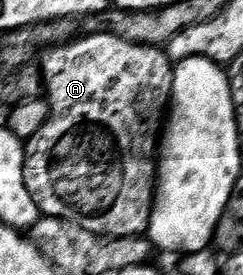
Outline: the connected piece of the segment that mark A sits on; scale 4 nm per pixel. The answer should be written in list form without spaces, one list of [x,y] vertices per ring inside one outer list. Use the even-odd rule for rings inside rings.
[[[93,32],[91,34],[81,35],[79,38],[68,41],[67,44],[58,44],[55,48],[47,49],[42,56],[42,84],[46,89],[46,99],[49,106],[48,120],[42,126],[42,130],[38,130],[38,134],[34,134],[32,139],[27,141],[27,156],[25,158],[25,182],[29,188],[30,194],[33,195],[34,202],[39,206],[44,216],[56,216],[60,220],[69,220],[78,226],[82,226],[86,230],[96,232],[100,236],[144,236],[148,231],[148,223],[152,217],[152,201],[156,198],[156,177],[158,175],[158,141],[162,136],[162,121],[166,116],[166,109],[169,107],[172,98],[172,73],[174,71],[173,61],[170,59],[167,51],[163,47],[153,46],[151,44],[135,44],[129,40],[123,40],[120,36],[114,36],[111,32]]]

